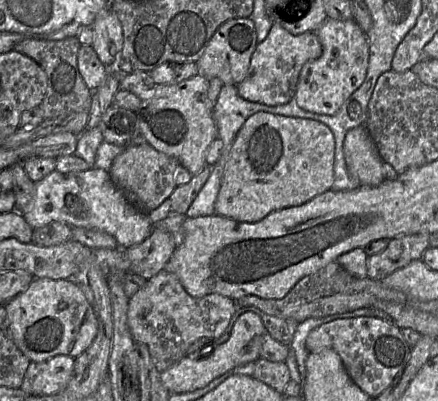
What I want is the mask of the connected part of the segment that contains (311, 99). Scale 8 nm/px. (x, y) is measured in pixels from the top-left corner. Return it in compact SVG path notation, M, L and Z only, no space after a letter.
M326 19L315 32L322 53L302 66L293 99L303 110L333 115L365 79L369 59L368 38L355 20Z

